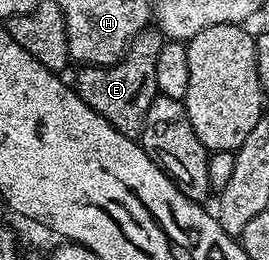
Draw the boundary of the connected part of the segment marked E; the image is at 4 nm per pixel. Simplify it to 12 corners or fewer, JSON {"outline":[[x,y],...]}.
{"outline":[[144,28],[113,65],[78,68],[83,103],[137,139],[166,38]]}

